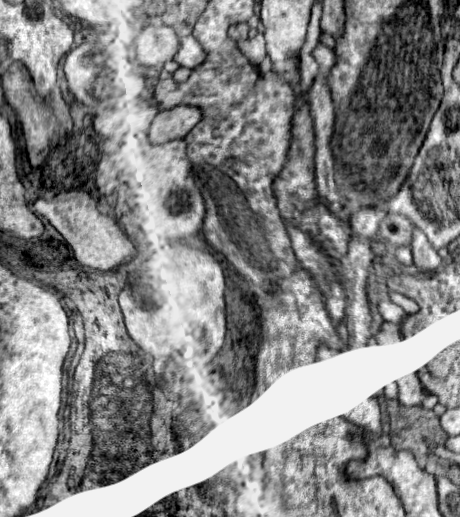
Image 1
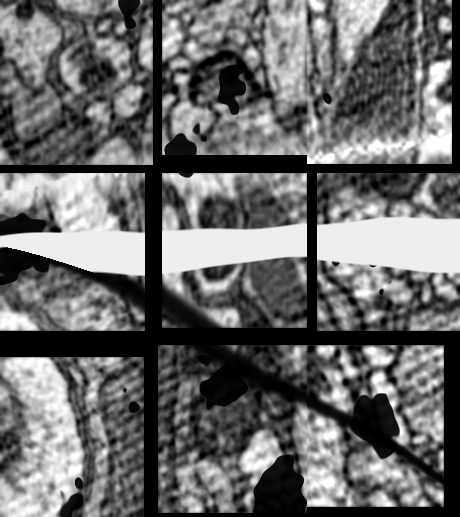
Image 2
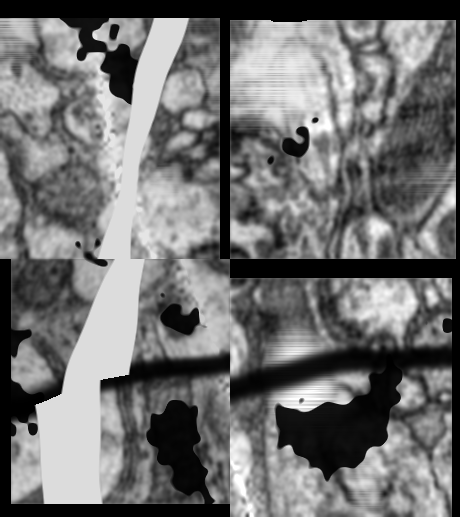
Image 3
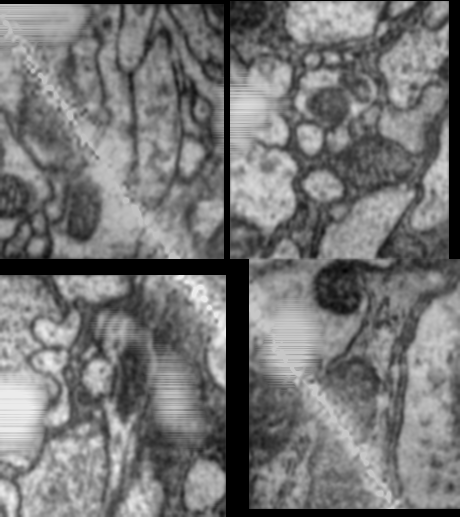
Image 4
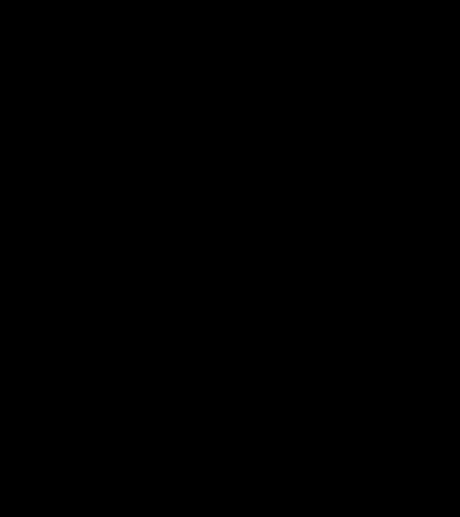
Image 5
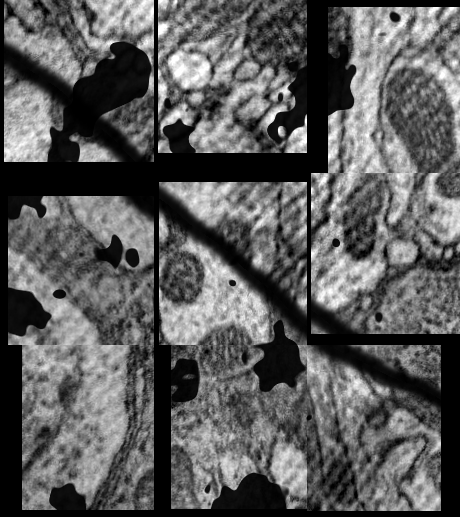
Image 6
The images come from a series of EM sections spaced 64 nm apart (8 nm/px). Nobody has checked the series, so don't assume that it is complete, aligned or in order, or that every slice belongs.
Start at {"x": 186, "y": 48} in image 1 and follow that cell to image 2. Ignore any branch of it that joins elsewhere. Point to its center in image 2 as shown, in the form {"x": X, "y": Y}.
{"x": 196, "y": 54}

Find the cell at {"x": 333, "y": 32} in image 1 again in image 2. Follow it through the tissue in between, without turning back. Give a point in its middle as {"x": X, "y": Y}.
{"x": 324, "y": 30}

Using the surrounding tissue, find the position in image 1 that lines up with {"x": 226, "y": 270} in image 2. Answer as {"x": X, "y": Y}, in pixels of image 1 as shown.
{"x": 192, "y": 209}

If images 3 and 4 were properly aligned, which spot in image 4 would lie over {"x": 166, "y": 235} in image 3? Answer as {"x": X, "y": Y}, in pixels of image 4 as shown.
{"x": 279, "y": 213}

